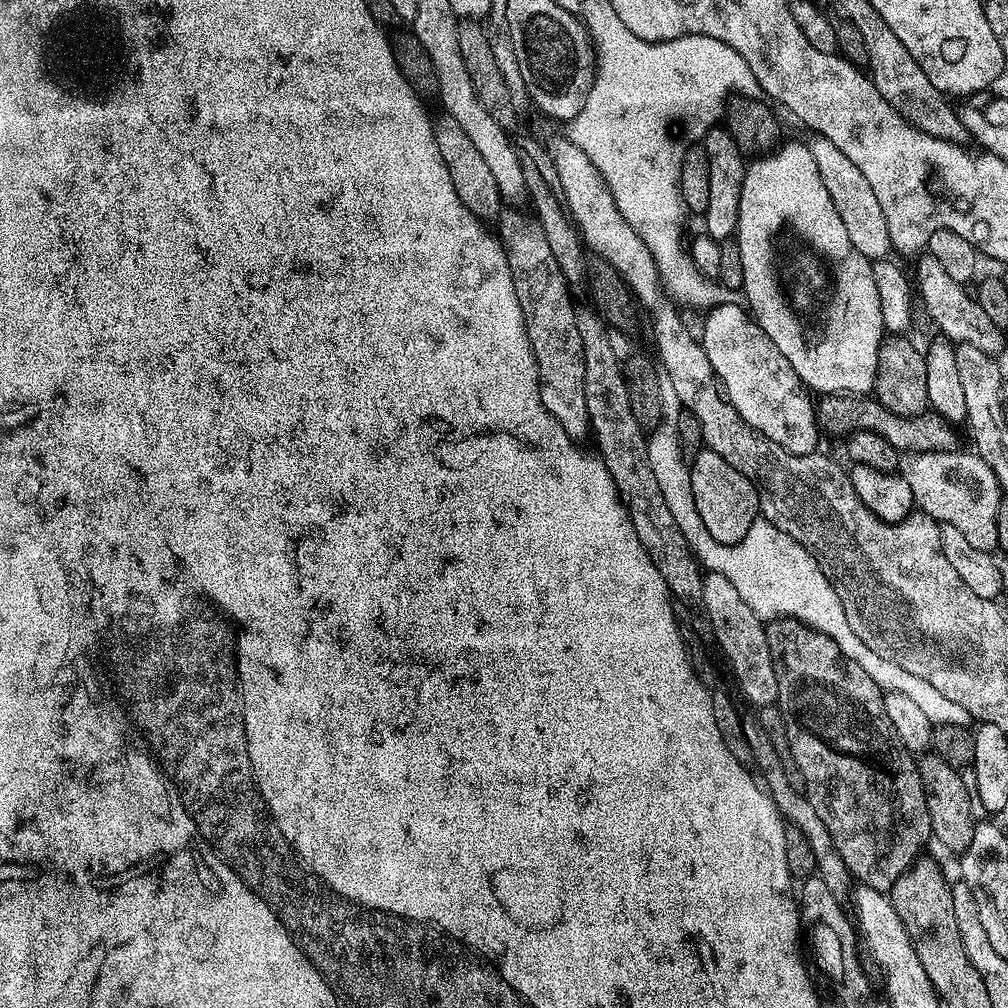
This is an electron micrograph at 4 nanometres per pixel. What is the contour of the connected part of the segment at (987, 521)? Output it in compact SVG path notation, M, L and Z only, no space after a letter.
M957 450L954 452L906 452L901 455L898 475L910 486L910 494L914 494L914 505L919 511L934 518L937 524L954 526L970 541L970 546L977 550L992 552L998 542L998 506L1002 499L1000 483L994 478L994 470L982 462L975 451Z

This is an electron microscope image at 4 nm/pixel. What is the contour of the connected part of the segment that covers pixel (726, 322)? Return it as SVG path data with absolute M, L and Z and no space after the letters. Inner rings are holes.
M725 302L711 309L705 315L708 317L704 320L704 336L702 335L706 358L710 358L710 366L716 372L716 377L722 378L727 387L728 403L734 406L734 410L738 410L740 417L749 426L758 430L758 434L770 438L770 442L782 446L782 450L799 456L817 451L819 444L816 443L822 439L822 433L816 423L813 393L804 387L794 366L786 362L786 354L782 354L782 350L778 350L778 346L770 342L770 338L741 305L740 308L736 304Z

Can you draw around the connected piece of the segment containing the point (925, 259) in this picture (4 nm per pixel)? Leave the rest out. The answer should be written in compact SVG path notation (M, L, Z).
M927 254L919 257L920 265L916 268L916 276L920 279L920 296L924 299L924 308L928 316L937 324L939 331L956 344L969 344L982 350L987 356L999 357L1004 348L1005 329L994 326L990 318L978 306L975 295L965 285L954 282L942 266Z

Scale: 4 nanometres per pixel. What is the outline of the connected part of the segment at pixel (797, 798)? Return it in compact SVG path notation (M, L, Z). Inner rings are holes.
M745 727L745 736L750 744L750 750L753 751L755 767L760 768L759 775L762 777L763 787L776 803L776 809L791 827L802 830L802 834L806 834L806 842L810 842L810 850L814 850L816 859L815 875L822 882L826 882L826 886L837 898L844 898L848 887L850 887L850 892L854 884L852 872L846 866L840 851L837 850L830 830L826 830L826 822L822 822L822 818L818 818L818 810L814 810L814 806L810 806L808 797L804 795L803 791L797 790L786 778L786 770L782 770L782 762L778 762L778 754L774 754L773 743L764 736L759 727ZM762 775L764 775L764 780Z

